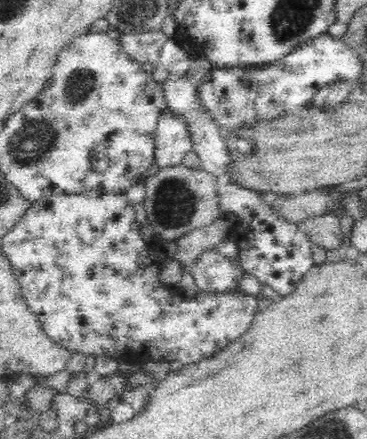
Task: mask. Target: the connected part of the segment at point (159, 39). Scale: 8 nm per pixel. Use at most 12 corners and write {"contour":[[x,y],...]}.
{"contour":[[162,32],[123,34],[121,49],[141,63],[157,64],[168,40]]}

